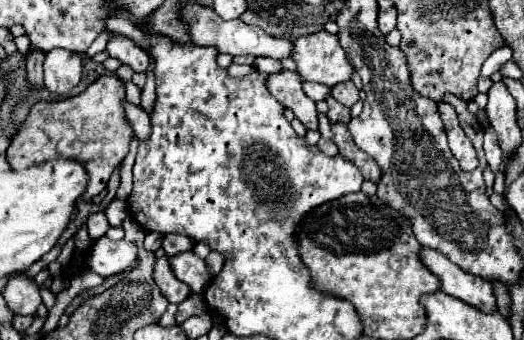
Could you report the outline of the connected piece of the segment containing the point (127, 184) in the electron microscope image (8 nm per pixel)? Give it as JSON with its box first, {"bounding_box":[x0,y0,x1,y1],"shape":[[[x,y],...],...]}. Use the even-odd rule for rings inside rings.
{"bounding_box":[116,135,138,200],"shape":[[[132,135],[132,141],[130,141],[129,145],[129,152],[121,163],[120,185],[118,187],[116,194],[117,199],[126,200],[132,191],[133,187],[132,168],[135,162],[137,150],[138,139],[136,139],[136,135]]]}

